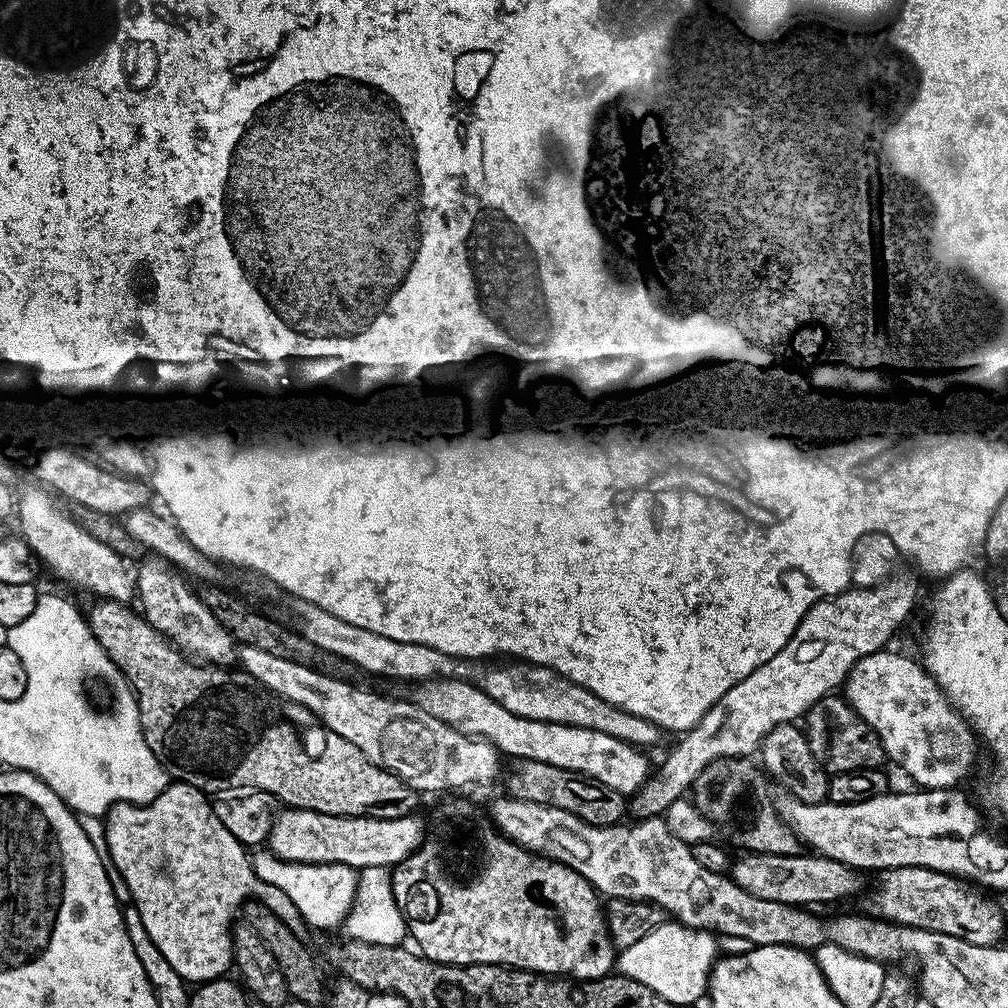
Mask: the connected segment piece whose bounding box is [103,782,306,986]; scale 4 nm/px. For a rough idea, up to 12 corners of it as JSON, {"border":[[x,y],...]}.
{"border":[[202,790],[103,817],[150,942],[192,986],[233,967],[249,897],[292,933]]}

